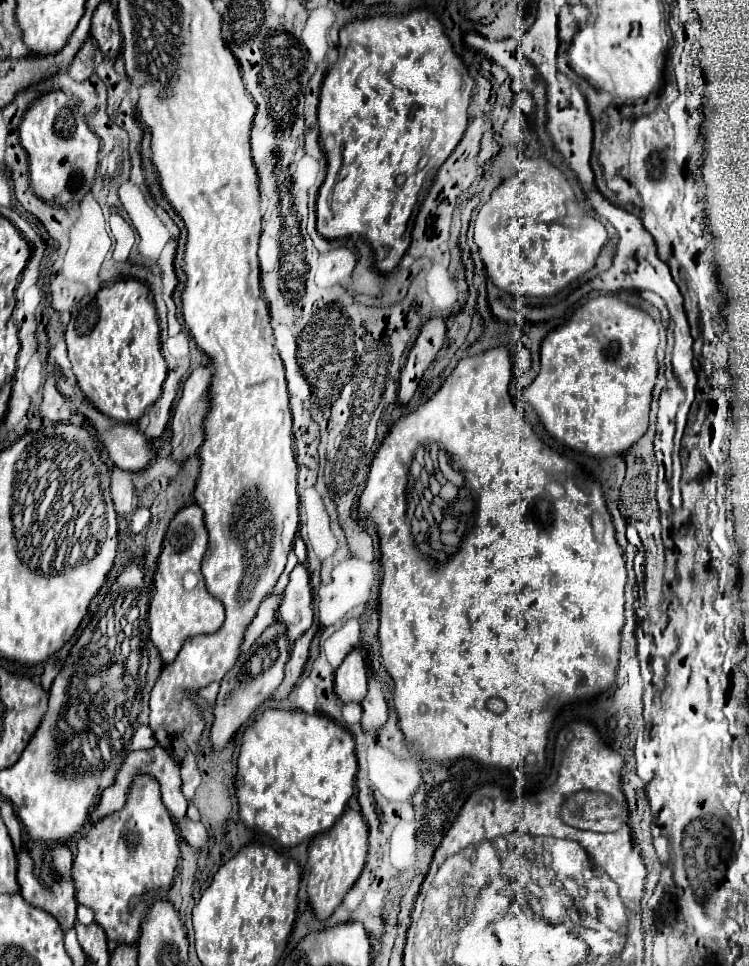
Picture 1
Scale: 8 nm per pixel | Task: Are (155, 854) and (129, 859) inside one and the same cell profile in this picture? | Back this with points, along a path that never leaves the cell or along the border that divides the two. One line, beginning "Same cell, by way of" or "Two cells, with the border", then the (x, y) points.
Same cell, by way of (142, 869)

